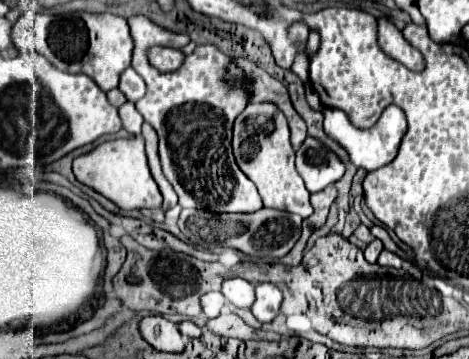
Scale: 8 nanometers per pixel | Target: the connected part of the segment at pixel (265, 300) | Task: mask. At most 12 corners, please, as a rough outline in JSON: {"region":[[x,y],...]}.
{"region":[[272,283],[256,285],[250,311],[260,323],[280,313],[280,289]]}

